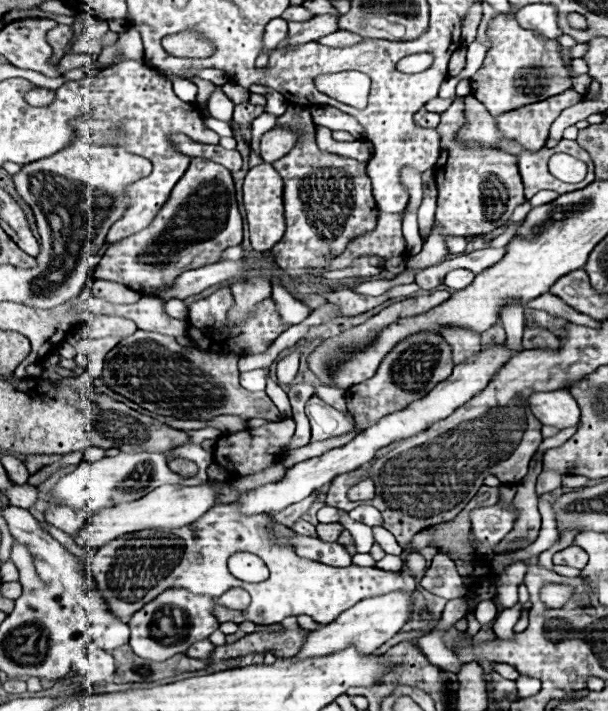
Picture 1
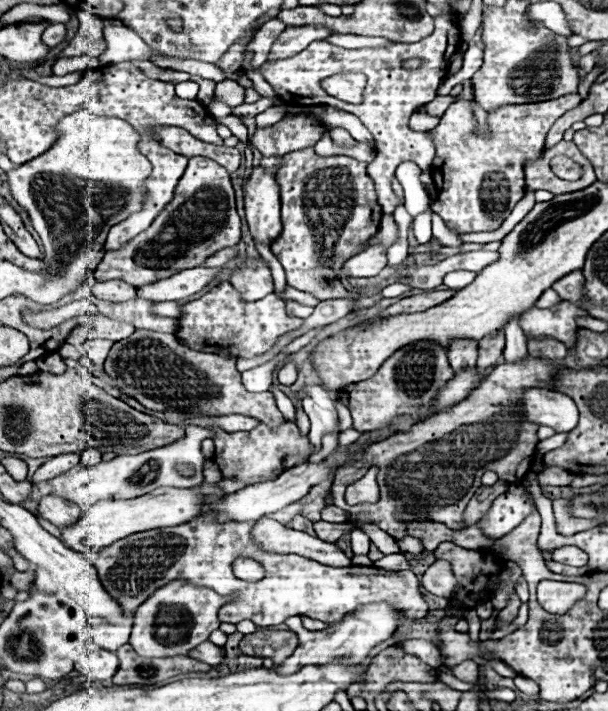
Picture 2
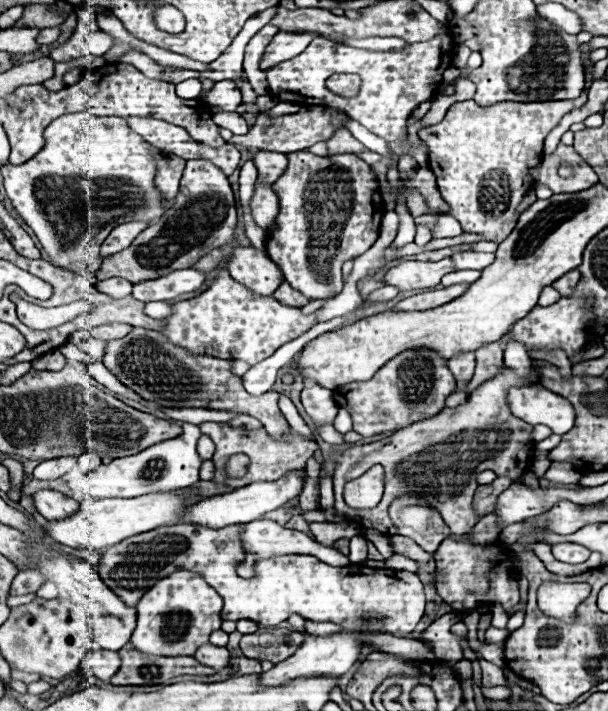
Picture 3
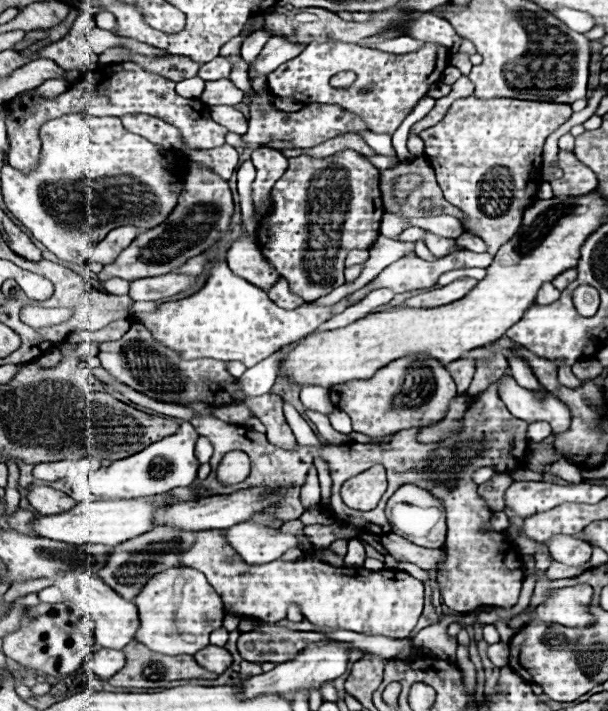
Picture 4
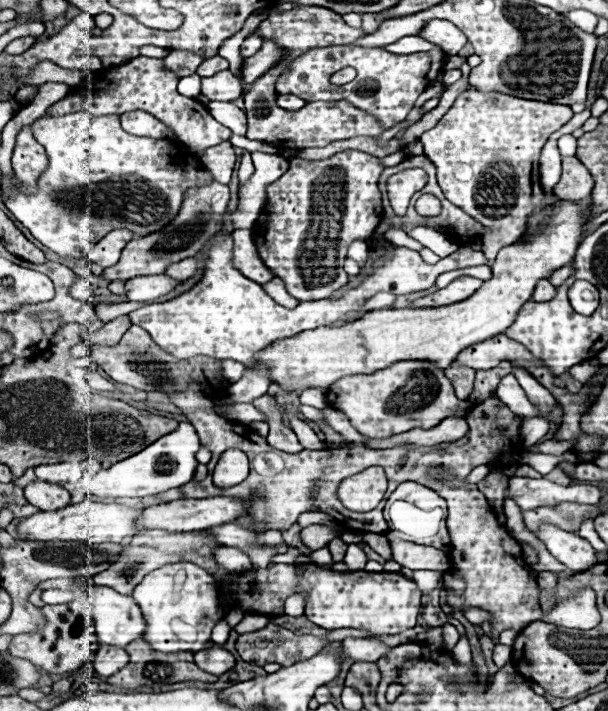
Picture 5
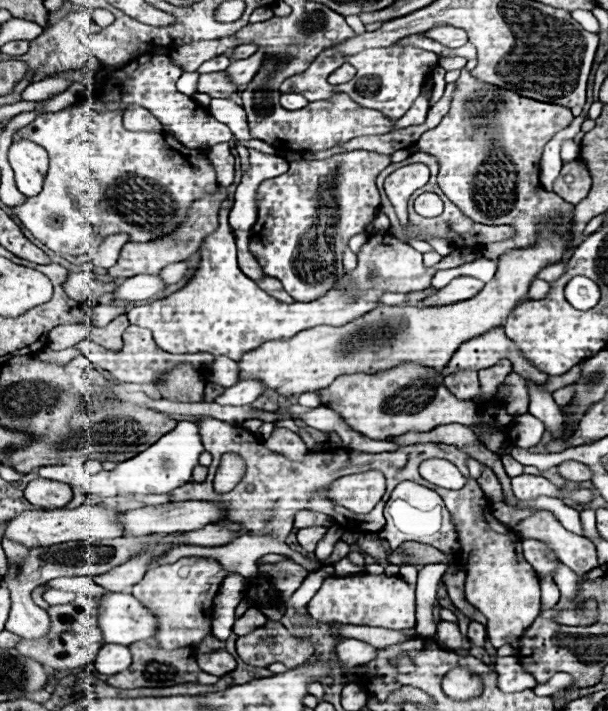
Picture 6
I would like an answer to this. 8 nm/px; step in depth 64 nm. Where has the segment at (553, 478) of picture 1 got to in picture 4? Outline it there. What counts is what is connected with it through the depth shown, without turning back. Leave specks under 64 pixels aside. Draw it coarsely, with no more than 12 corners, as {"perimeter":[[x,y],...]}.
{"perimeter":[[566,458],[554,462],[550,472],[558,478],[578,484],[582,482],[578,466]]}

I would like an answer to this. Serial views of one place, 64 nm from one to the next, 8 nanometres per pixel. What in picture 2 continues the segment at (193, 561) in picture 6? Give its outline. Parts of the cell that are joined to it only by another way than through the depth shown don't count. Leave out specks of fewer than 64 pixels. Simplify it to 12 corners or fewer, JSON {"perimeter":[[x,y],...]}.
{"perimeter":[[168,582],[138,606],[130,644],[186,656],[220,628],[224,596]]}

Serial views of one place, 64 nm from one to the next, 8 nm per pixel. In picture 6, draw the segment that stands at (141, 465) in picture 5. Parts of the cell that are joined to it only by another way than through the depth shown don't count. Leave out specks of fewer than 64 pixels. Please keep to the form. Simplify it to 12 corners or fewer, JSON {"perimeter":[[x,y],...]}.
{"perimeter":[[178,422],[142,454],[98,472],[90,496],[168,494],[204,452],[196,422]]}

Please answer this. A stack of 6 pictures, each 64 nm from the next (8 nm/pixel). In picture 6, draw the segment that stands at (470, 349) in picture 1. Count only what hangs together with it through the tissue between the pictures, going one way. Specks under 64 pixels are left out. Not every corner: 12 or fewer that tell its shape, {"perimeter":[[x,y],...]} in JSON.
{"perimeter":[[458,370],[444,378],[458,400],[480,392],[478,372]]}

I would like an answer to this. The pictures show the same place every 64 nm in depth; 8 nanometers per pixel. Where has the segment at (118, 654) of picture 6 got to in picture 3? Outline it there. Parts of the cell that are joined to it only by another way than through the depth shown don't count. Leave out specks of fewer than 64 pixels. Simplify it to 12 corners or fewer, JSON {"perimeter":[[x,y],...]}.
{"perimeter":[[114,650],[90,652],[82,670],[104,682],[120,668]]}

